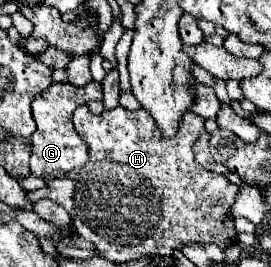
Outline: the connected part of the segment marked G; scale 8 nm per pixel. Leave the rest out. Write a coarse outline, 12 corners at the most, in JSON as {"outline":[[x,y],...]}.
{"outline":[[99,82],[51,84],[31,110],[31,174],[67,174],[87,162],[73,128],[79,104],[101,100]]}

